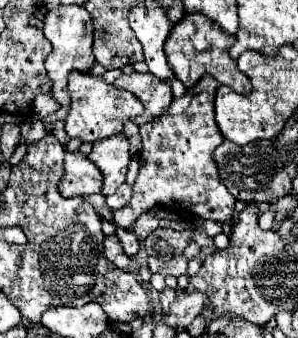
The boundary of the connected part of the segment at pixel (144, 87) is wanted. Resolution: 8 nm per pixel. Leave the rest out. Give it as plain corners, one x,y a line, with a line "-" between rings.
140,72
122,74
120,78
116,78
114,86
132,92
144,104
144,114
132,118
132,122
138,126
160,116
172,102
170,86
164,80
152,76
150,72
146,72
146,74
140,74

